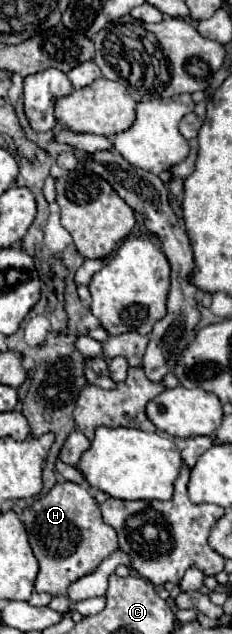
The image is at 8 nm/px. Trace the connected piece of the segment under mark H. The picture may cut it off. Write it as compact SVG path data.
M57 482L43 498L35 500L23 510L21 520L27 528L33 554L39 560L39 574L35 580L37 592L67 596L71 582L87 572L93 572L109 554L119 548L115 530L103 524L99 516L97 502L85 486L75 482Z

